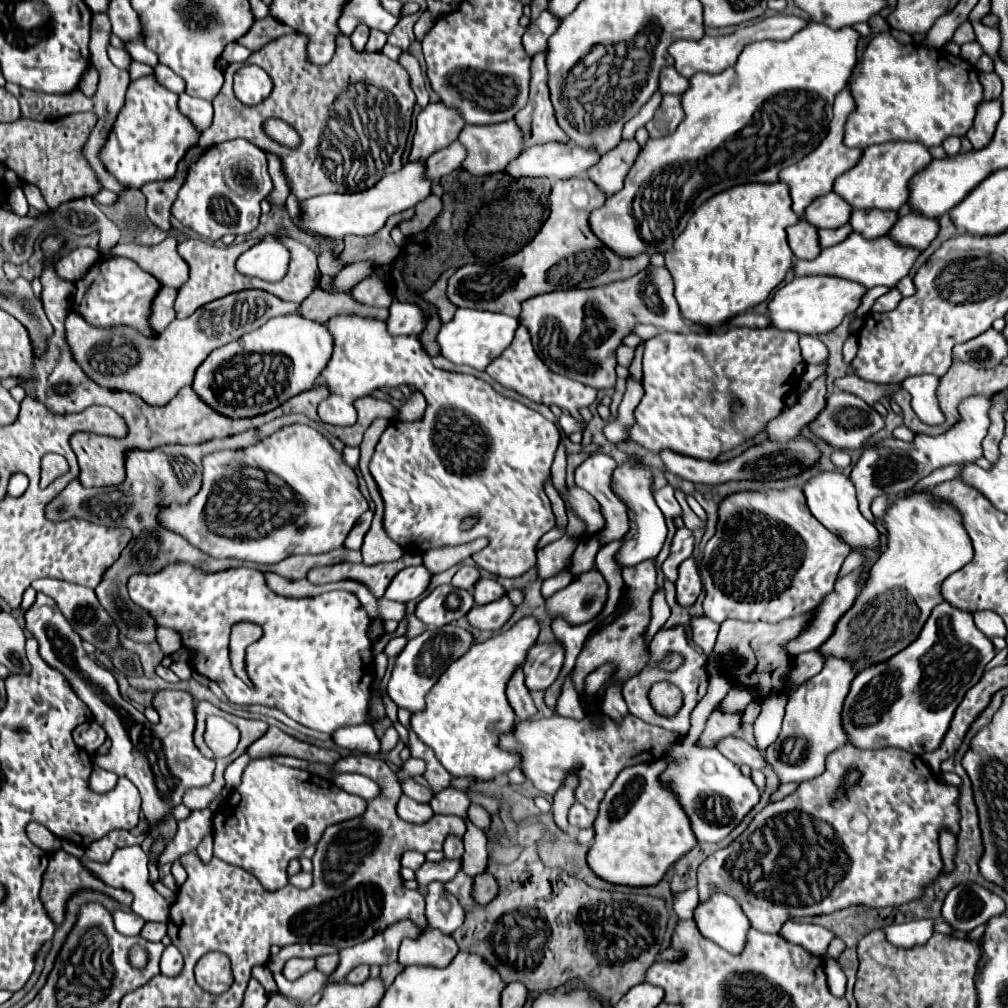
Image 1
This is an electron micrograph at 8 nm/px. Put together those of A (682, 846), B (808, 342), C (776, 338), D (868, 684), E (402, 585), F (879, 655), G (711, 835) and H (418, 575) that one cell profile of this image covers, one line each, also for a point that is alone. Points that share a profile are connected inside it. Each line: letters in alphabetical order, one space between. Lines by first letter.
A
B
C
D
E H
F
G

